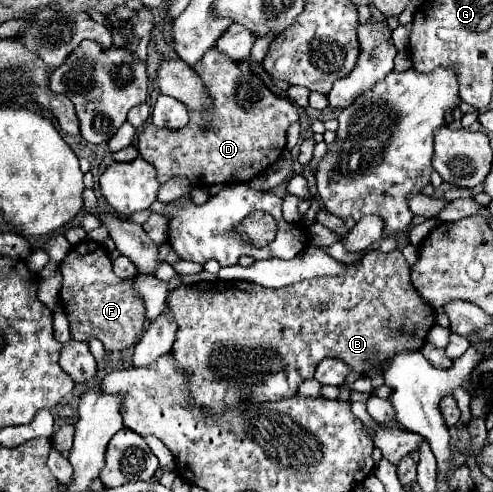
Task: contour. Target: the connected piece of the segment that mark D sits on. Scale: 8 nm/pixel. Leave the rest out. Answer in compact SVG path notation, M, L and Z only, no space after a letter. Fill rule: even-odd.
M219 49L207 51L199 67L193 67L213 97L213 107L205 113L189 111L189 125L177 131L157 129L147 123L139 133L139 153L157 169L159 183L173 175L187 177L195 187L247 183L269 169L285 149L285 131L299 119L289 99L273 95L251 71L247 61L233 61Z

